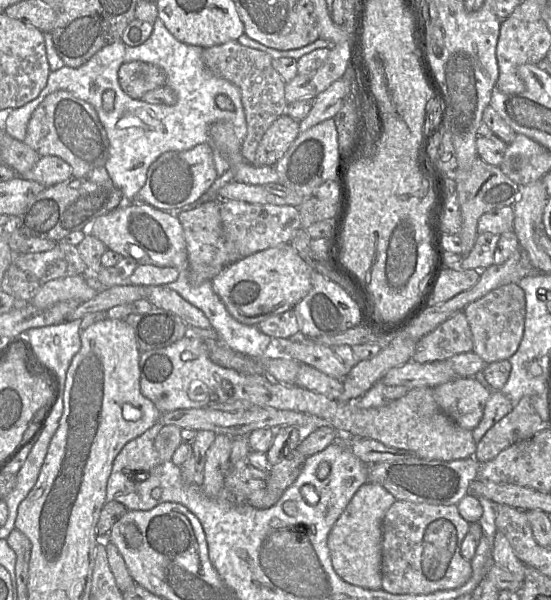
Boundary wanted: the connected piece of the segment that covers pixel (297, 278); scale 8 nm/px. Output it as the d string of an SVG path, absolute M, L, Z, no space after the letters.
M289 244L258 251L234 262L212 279L214 292L230 315L246 325L259 322L295 307L312 288L313 268Z

